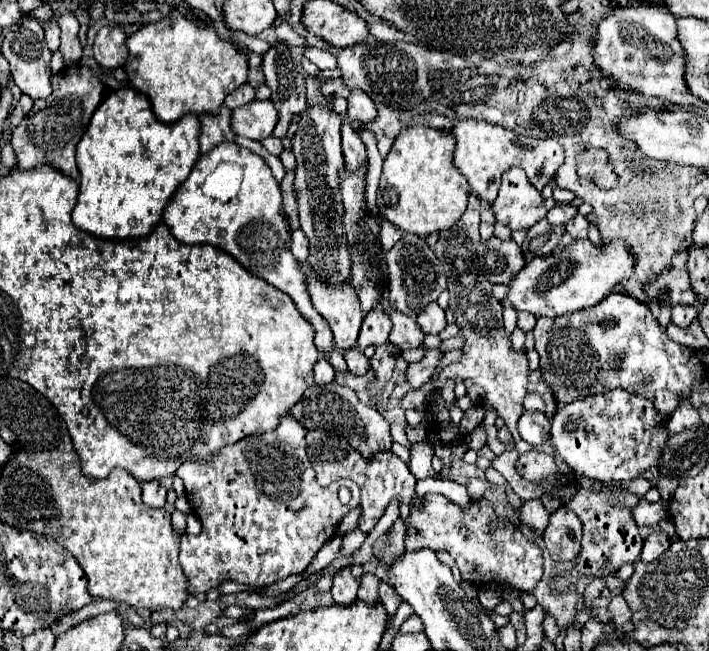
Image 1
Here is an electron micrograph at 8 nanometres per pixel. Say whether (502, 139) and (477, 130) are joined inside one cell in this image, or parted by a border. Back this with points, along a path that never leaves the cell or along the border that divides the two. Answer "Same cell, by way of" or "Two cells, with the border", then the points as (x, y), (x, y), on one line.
Same cell, by way of (489, 133)

